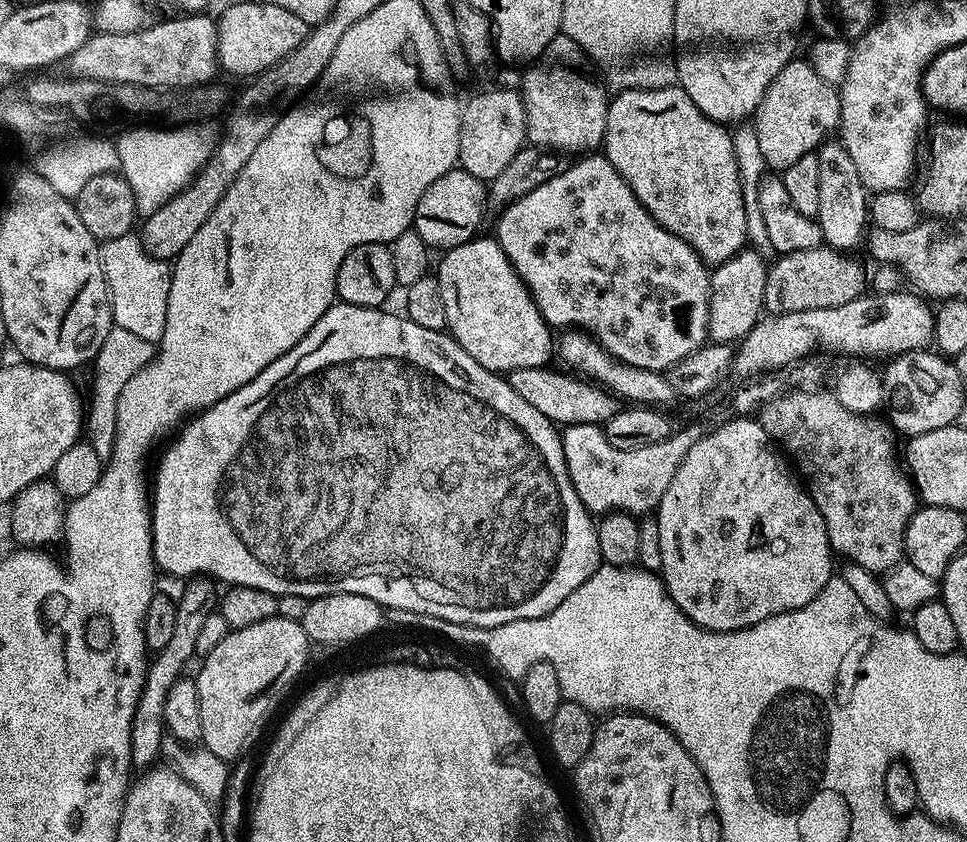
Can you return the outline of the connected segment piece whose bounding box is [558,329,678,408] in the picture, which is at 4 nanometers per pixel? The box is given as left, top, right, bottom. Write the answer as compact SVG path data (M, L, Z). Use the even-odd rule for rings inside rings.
M570 330L558 338L558 354L572 367L580 370L581 375L596 381L607 391L626 402L635 402L640 406L653 408L667 408L678 398L677 391L672 386L671 379L664 379L660 372L649 368L634 367L632 364L621 364L615 357L609 355L604 347L598 343L595 337L589 333L578 330Z

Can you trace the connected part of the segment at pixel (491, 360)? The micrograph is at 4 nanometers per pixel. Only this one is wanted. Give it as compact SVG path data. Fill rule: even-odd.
M473 238L456 248L443 253L438 279L440 293L446 310L446 328L452 339L458 341L483 368L489 368L494 374L507 374L519 368L543 368L554 356L554 336L548 333L549 321L544 319L537 301L530 293L529 285L521 280L508 256L495 239L479 240Z

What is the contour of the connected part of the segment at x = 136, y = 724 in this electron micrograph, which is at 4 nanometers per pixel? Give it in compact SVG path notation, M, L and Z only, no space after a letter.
M196 578L191 582L185 583L183 585L182 591L179 593L177 599L177 610L176 610L176 622L177 628L172 632L169 641L167 642L164 648L159 649L153 656L155 656L153 662L147 665L145 669L144 675L144 686L143 692L139 698L139 704L136 707L135 718L132 719L132 732L131 732L131 740L132 740L132 759L131 763L133 765L136 764L144 764L140 766L148 766L153 763L152 760L155 758L156 754L160 750L160 739L163 736L166 736L166 729L163 721L164 714L164 706L165 706L165 696L169 692L170 686L173 685L173 682L178 680L183 675L183 668L187 664L188 660L195 655L196 649L196 635L193 630L194 621L199 617L198 612L203 613L205 611L204 603L208 600L208 584L209 581L204 578Z

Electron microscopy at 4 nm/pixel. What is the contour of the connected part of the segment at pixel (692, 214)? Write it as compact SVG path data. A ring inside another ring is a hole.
M647 86L648 88L628 88L625 92L613 95L608 102L608 117L606 118L606 130L602 141L603 155L612 163L614 170L630 186L630 190L636 196L640 205L652 215L660 227L667 232L672 232L679 240L687 244L700 256L705 265L720 264L731 261L737 252L741 251L749 243L746 210L744 209L743 194L741 192L739 168L736 165L735 148L732 145L733 133L727 132L725 125L718 120L712 120L706 115L679 86Z

